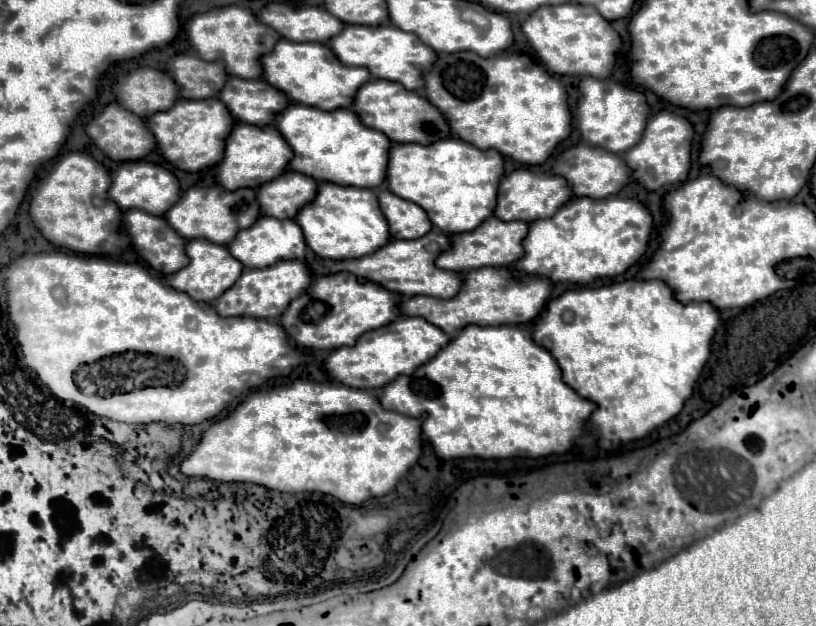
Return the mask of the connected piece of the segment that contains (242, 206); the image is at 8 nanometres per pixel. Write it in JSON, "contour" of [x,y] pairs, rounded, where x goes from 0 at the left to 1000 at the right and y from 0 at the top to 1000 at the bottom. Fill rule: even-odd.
{"contour":[[[260,296],[248,302],[245,299],[230,302],[223,312],[223,318],[203,340],[203,350],[208,350],[208,359],[228,382],[252,379],[252,385],[282,391],[292,375],[292,369],[304,366],[319,343],[321,337],[311,302],[297,299],[292,305],[277,305],[272,296]]]}

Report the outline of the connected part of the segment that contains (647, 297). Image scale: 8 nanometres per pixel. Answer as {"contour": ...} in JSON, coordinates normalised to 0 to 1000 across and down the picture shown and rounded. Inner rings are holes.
{"contour":[[[770,446],[733,462],[701,462],[676,478],[672,484],[672,500],[659,510],[652,535],[662,554],[679,567],[689,589],[691,612],[711,634],[733,647],[718,676],[721,695],[730,698],[735,714],[755,717],[770,704],[792,698],[836,657],[838,641],[848,631],[850,612],[870,570],[870,551],[880,519],[882,500],[873,484],[848,481],[838,487],[809,446]],[[694,494],[706,503],[701,516],[686,510]]]}

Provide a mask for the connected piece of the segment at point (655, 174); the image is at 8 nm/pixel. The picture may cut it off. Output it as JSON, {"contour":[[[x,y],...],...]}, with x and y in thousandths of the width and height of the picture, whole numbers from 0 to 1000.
{"contour":[[[809,177],[797,190],[787,228],[779,228],[772,241],[767,241],[765,254],[770,267],[775,267],[777,286],[784,289],[792,302],[801,305],[814,296],[838,292],[846,273],[848,222],[850,222],[850,203],[841,187],[824,177]]]}

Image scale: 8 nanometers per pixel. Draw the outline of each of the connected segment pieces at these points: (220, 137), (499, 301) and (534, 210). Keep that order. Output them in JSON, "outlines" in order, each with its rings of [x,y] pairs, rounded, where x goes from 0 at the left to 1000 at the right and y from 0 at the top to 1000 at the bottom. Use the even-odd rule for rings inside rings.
{"outlines":[[[[218,158],[211,174],[181,187],[179,200],[194,222],[194,238],[208,264],[230,276],[240,276],[262,267],[275,254],[277,222],[284,203],[289,200],[289,190],[270,158],[248,158],[248,161]]],[[[591,427],[574,433],[564,468],[554,478],[505,474],[493,481],[495,503],[512,503],[544,526],[551,538],[561,535],[571,519],[637,519],[650,516],[664,497],[676,468],[676,449],[664,439],[642,439],[627,427]]],[[[635,270],[615,286],[610,299],[610,327],[608,343],[618,353],[637,350],[645,356],[652,356],[657,350],[664,350],[669,343],[679,343],[689,324],[696,324],[701,318],[701,299],[689,280],[679,276],[654,276],[650,270]]]]}

